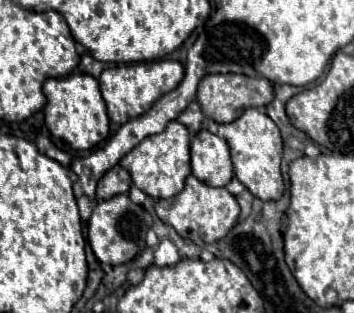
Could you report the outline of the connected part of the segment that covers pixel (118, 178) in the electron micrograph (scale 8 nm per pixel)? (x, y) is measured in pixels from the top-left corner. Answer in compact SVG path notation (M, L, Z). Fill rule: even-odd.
M111 167L97 183L97 199L113 197L115 193L129 193L131 187L131 175L121 167Z

